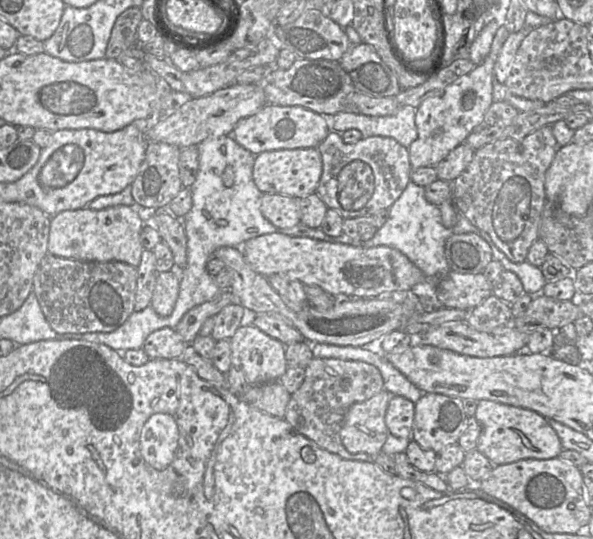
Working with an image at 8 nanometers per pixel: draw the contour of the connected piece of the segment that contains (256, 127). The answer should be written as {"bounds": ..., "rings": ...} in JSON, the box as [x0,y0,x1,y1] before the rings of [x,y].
{"bounds":[232,104,329,155],"rings":[[[266,104],[255,114],[239,121],[232,136],[240,146],[258,155],[265,151],[316,148],[329,132],[326,119],[311,110],[300,106]]]}

